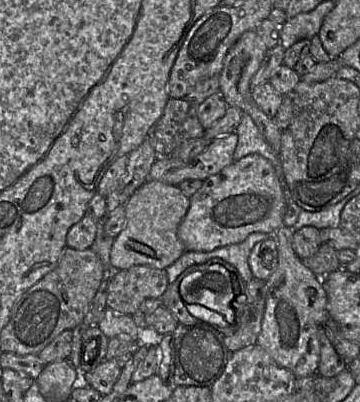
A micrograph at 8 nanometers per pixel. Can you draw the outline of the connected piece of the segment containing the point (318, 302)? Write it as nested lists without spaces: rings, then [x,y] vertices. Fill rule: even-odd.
[[[281,226],[273,234],[277,242],[278,266],[274,273],[264,281],[262,296],[265,299],[265,311],[262,329],[256,344],[261,346],[275,363],[292,372],[296,378],[317,374],[320,361],[319,330],[329,319],[328,296],[324,278],[315,275],[297,256],[293,248],[294,228]]]

